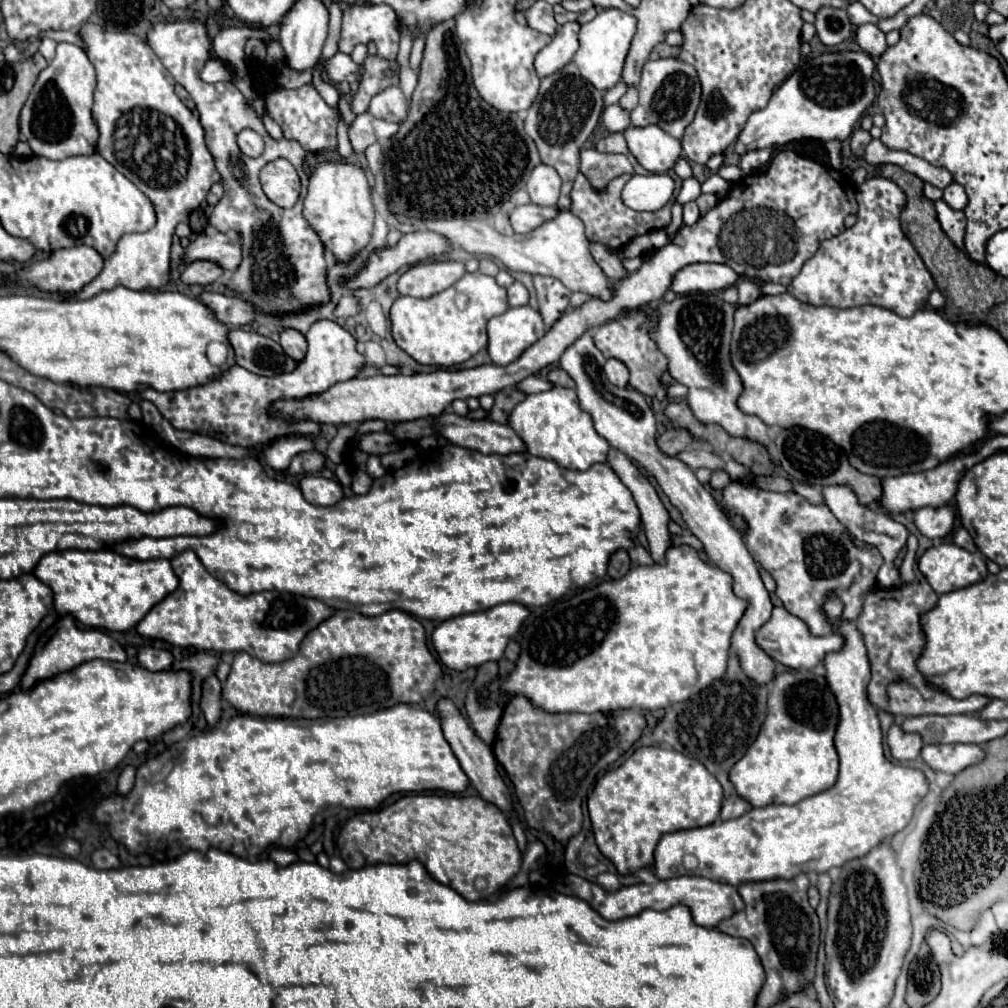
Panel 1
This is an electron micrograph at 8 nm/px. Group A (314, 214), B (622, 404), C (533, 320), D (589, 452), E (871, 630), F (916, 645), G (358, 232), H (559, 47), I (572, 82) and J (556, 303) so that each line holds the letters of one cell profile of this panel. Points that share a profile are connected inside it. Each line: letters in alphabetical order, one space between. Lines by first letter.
A G
B
C
D
E F
H
I
J

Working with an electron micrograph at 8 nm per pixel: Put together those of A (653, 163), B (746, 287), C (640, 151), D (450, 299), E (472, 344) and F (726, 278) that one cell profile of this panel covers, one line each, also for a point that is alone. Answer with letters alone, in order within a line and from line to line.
A C
B
D E
F

